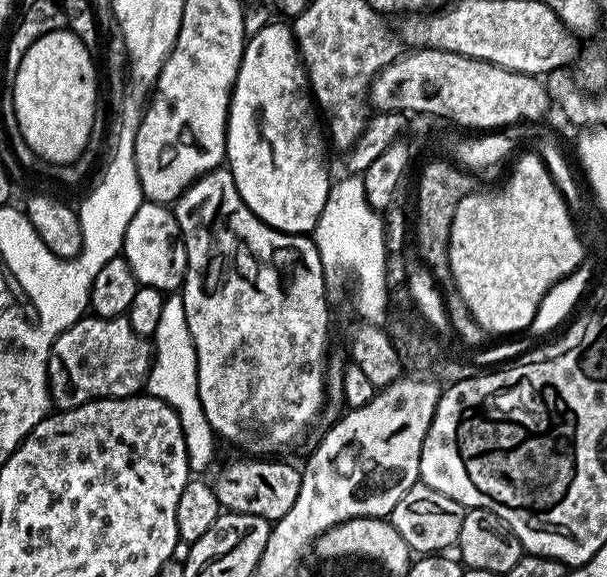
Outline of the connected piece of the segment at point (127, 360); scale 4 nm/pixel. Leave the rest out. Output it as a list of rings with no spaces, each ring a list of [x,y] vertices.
[[[92,313],[86,314],[78,319],[77,322],[72,323],[53,343],[53,348],[49,354],[49,398],[52,406],[63,411],[70,411],[72,407],[89,403],[93,399],[126,399],[128,395],[138,394],[144,388],[145,382],[149,380],[149,371],[153,367],[154,354],[155,348],[152,342],[146,336],[135,333],[135,329],[131,329],[128,318],[104,319]]]

